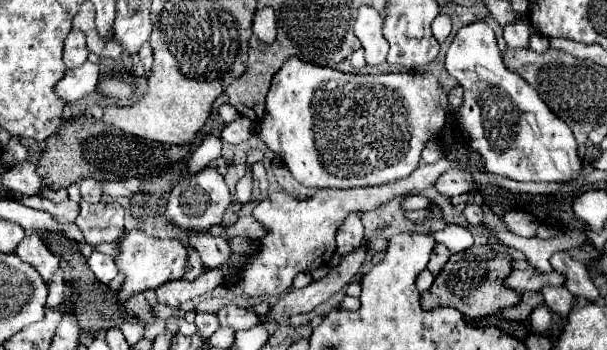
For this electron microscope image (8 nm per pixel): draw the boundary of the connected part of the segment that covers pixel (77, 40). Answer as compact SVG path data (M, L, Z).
M71 32L65 40L65 46L63 46L63 62L67 66L67 70L71 68L77 68L81 66L85 60L87 60L87 46L85 46L85 38L81 32Z

